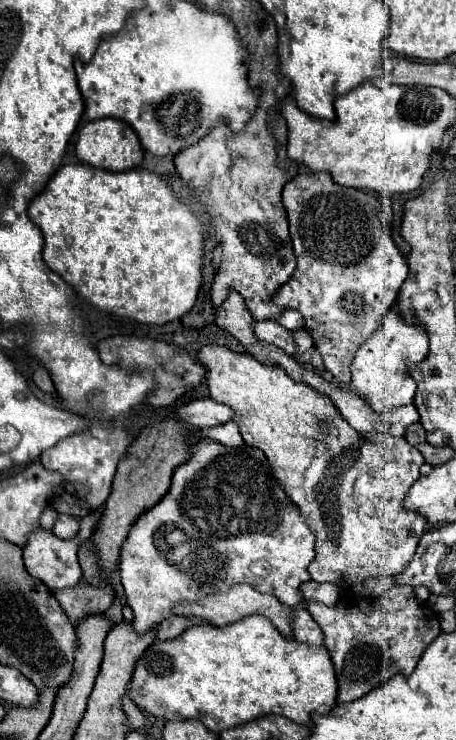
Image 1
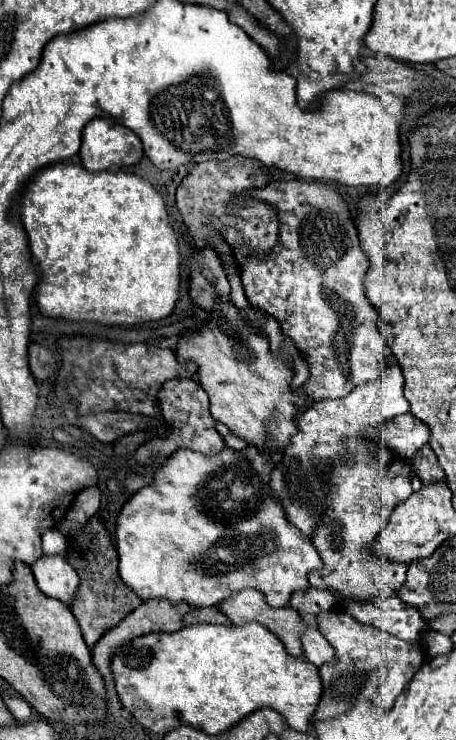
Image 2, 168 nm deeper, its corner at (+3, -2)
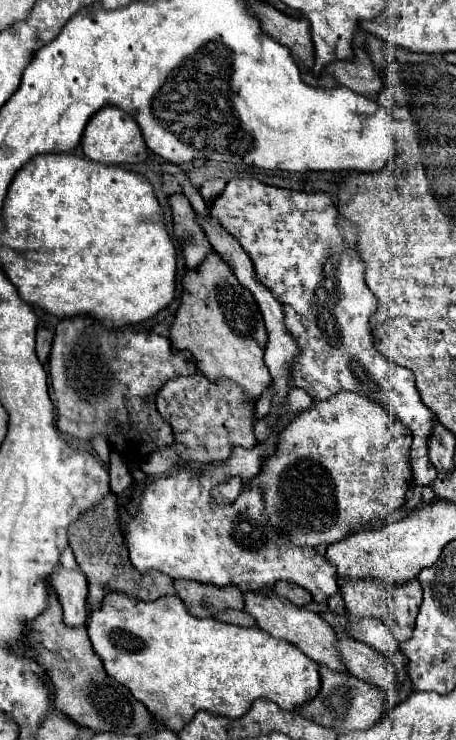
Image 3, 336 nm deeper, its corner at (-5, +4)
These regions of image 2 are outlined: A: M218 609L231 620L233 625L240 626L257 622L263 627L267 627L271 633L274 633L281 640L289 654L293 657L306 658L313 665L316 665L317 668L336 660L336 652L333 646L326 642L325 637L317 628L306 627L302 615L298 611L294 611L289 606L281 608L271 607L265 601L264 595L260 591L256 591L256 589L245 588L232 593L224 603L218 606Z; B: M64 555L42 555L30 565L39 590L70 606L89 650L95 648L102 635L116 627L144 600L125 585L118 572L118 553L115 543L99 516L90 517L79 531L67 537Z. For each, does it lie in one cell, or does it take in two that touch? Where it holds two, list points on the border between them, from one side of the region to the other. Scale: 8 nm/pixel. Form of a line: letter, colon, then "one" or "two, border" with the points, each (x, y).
A: two, border (307, 627), (301, 635), (304, 657)
B: two, border (64, 554), (79, 580), (70, 605)

